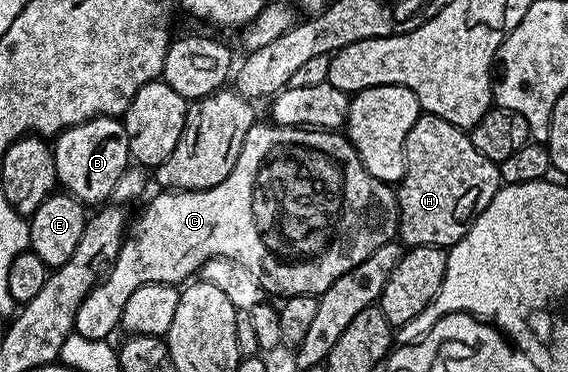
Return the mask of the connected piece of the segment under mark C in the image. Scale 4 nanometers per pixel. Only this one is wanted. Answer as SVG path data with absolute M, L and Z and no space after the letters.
M263 121L253 123L250 131L246 133L246 141L242 145L242 153L238 153L238 161L234 161L234 169L230 173L230 177L226 177L226 181L222 181L222 185L214 185L214 189L206 189L205 191L170 191L164 189L159 193L161 195L154 196L145 205L144 212L140 215L140 220L137 223L135 220L131 224L130 230L125 234L124 243L120 247L118 257L108 268L99 284L93 287L92 291L82 301L82 305L76 314L76 325L74 328L74 331L82 337L107 340L110 336L108 334L120 327L122 309L126 305L126 301L130 301L130 293L134 293L134 289L138 289L143 283L183 284L185 280L199 272L200 266L205 261L212 259L216 255L221 255L246 265L250 269L250 273L254 273L254 277L258 277L262 289L269 296L315 295L319 297L323 291L330 289L330 285L334 285L334 281L338 281L338 277L342 277L342 273L350 273L350 269L354 269L354 265L366 261L366 257L370 257L370 253L374 253L374 249L393 242L400 221L400 209L396 205L395 190L389 184L378 181L374 177L370 177L370 173L366 173L366 169L354 149L354 145L343 134L327 129L278 127L268 121L265 121L265 123Z

